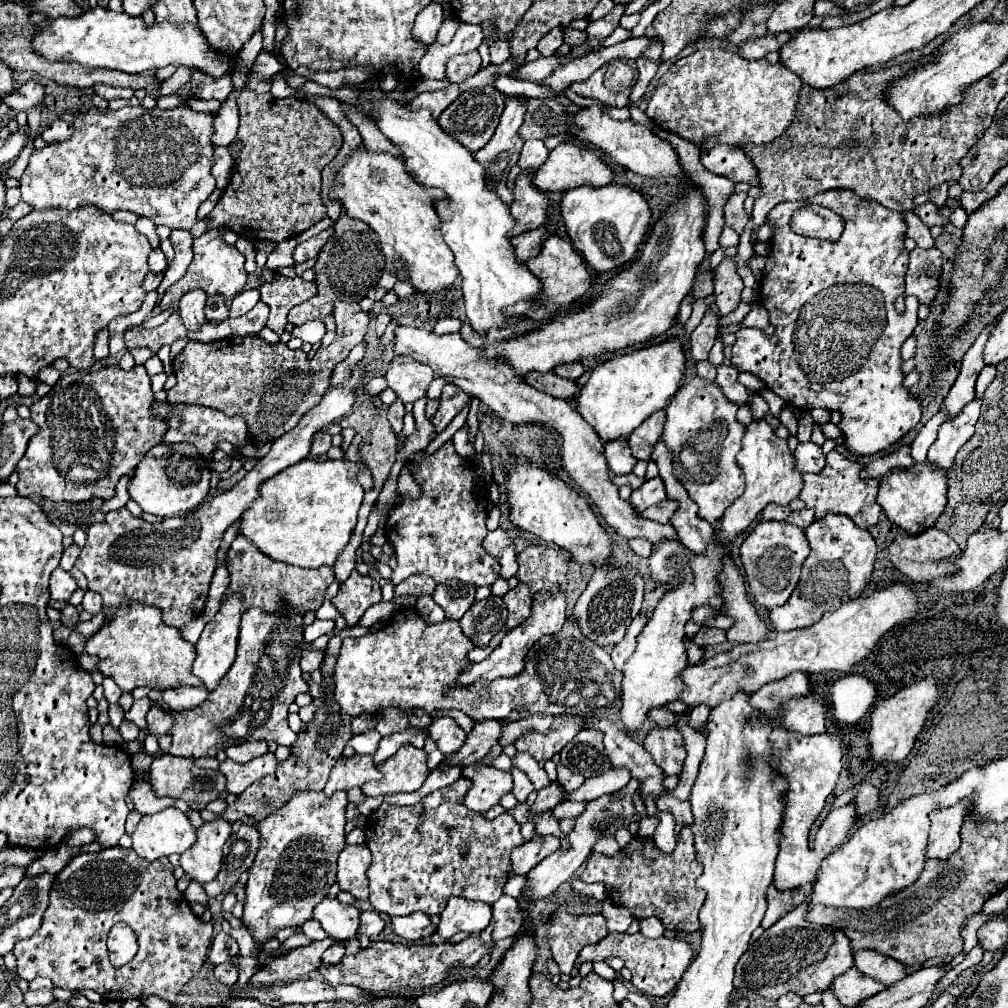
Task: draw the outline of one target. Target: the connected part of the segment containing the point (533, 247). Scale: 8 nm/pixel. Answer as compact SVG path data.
M539 227L539 229L533 229L529 233L521 233L517 237L511 239L513 243L513 249L515 249L515 257L517 261L527 261L529 257L537 255L539 249L541 249L541 243L543 243L543 237L545 237L545 227Z

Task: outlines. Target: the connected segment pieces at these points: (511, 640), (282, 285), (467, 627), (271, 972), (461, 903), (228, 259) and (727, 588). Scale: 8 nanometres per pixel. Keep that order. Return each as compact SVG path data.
M565 593L555 595L553 599L549 599L549 595L541 595L541 599L537 599L537 601L533 603L531 617L529 617L525 623L521 623L519 627L515 627L513 631L509 631L509 633L501 639L501 643L489 653L489 657L487 657L485 661L467 665L467 667L461 671L455 687L469 687L469 685L473 685L473 683L477 683L477 681L493 681L493 679L501 679L501 677L515 677L515 675L519 675L519 673L525 669L525 655L527 655L527 651L529 651L543 635L559 633L561 627L563 627L563 623L565 623L565 619L567 619L567 617L565 617Z
M281 275L281 279L277 279L277 283L263 283L259 287L259 291L261 291L261 301L265 305L269 305L269 309L271 309L267 327L271 331L283 331L287 313L295 305L313 297L317 293L317 283L315 281L307 283L301 277L287 279Z
M489 597L483 601L477 601L463 617L461 617L461 629L465 631L465 637L471 639L471 643L479 649L485 649L489 641L503 629L507 619L505 603L501 597Z
M327 937L323 941L313 941L309 947L297 947L289 955L279 957L273 963L261 967L261 971L251 977L249 985L273 985L297 981L319 967L323 951L333 943L335 939Z
M451 897L439 917L441 921L437 925L437 933L443 939L449 939L461 931L475 935L491 923L491 905L481 901Z
M207 231L201 237L193 241L193 261L187 269L187 273L173 285L161 299L161 309L169 309L171 305L181 299L185 291L191 291L193 287L205 287L207 295L223 295L225 299L233 299L237 293L243 291L243 285L247 283L247 271L243 269L243 255L237 251L235 245L227 245L219 239L219 231Z
M731 557L723 559L721 587L723 587L723 599L725 599L725 609L721 613L735 619L735 625L727 631L729 643L763 641L767 635L767 627L759 619L755 607L749 603L747 593L745 593L745 581L739 569L733 565Z

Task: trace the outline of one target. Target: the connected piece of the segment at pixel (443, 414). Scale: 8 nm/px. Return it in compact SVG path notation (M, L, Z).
M447 383L441 391L441 397L439 397L439 409L431 419L435 433L441 433L453 421L453 417L469 403L469 399L471 397L465 395L459 387L453 387Z

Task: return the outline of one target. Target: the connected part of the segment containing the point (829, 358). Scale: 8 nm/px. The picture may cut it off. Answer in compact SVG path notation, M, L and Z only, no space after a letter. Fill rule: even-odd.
M831 189L831 191L825 191L825 193L819 193L815 195L813 199L807 199L807 203L817 203L821 207L827 207L831 211L835 211L841 219L845 219L845 229L841 233L841 239L837 243L831 243L831 241L821 241L821 239L809 239L809 237L803 237L803 235L797 235L791 231L789 227L789 219L793 215L793 211L801 209L801 201L797 203L781 203L777 207L773 207L767 215L767 223L773 225L773 237L771 237L771 253L767 257L767 265L765 265L765 271L763 271L763 279L761 279L761 305L767 309L769 313L769 323L773 325L773 335L765 335L765 331L761 329L739 329L735 335L737 335L737 341L731 349L731 365L743 373L753 373L755 377L759 377L775 395L779 395L785 403L789 405L795 405L799 409L813 409L813 407L821 407L821 409L827 409L827 411L839 411L841 413L841 421L837 423L839 431L843 433L845 437L845 445L851 453L855 455L875 455L879 451L885 451L889 449L893 443L897 443L903 435L907 435L913 427L917 427L917 423L921 421L921 405L919 401L913 399L913 395L903 387L903 379L905 379L905 373L901 369L903 365L903 359L901 359L901 345L905 343L905 339L913 333L913 329L917 327L919 319L917 319L917 309L919 309L919 303L917 299L913 297L905 297L905 313L899 315L895 311L895 299L905 295L905 273L907 273L907 265L909 265L909 251L905 249L903 241L905 241L905 235L907 235L907 223L905 223L905 217L903 213L895 213L895 211L889 211L887 207L883 207L881 203L877 201L869 201L869 199L863 199L859 197L857 193L849 191L849 189Z

